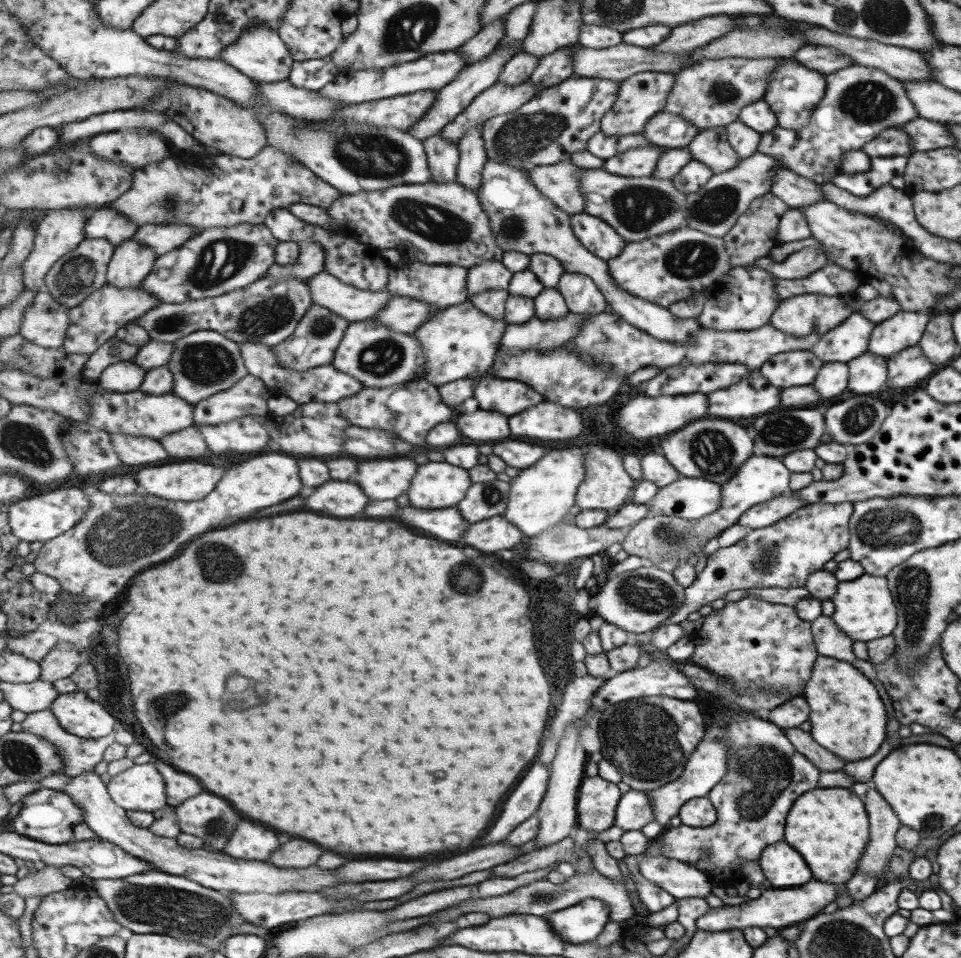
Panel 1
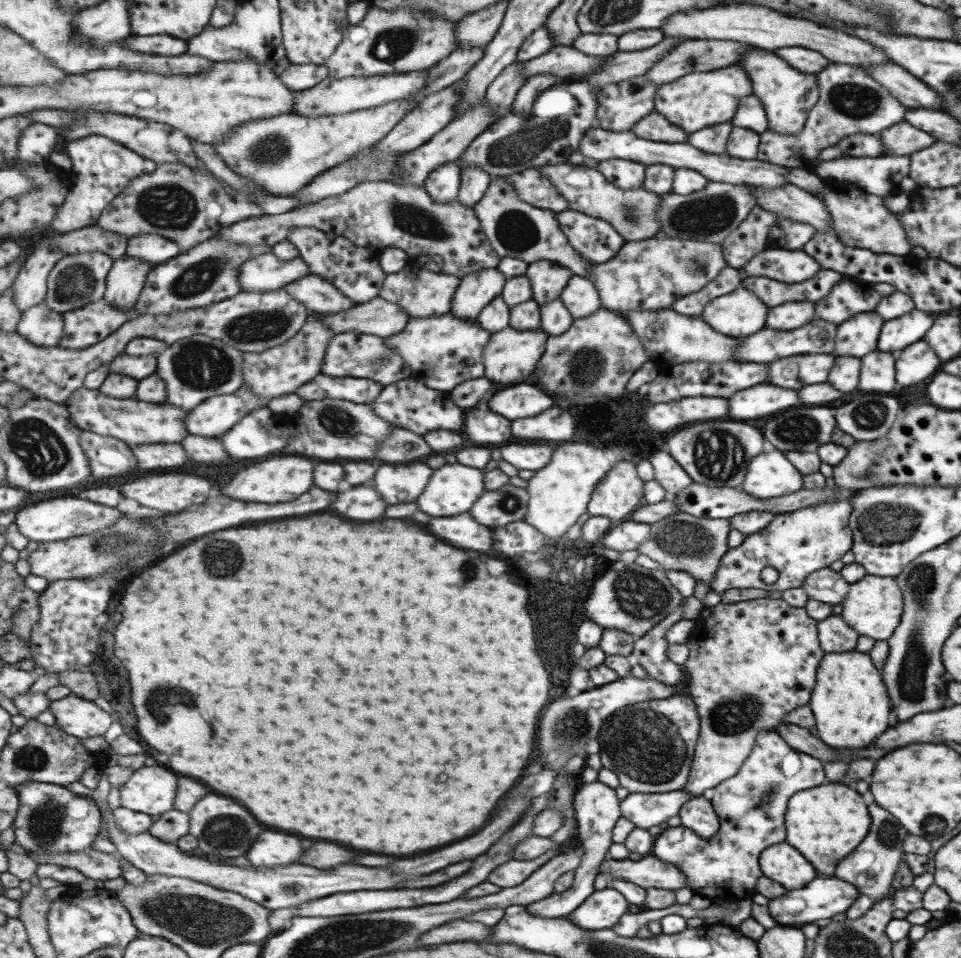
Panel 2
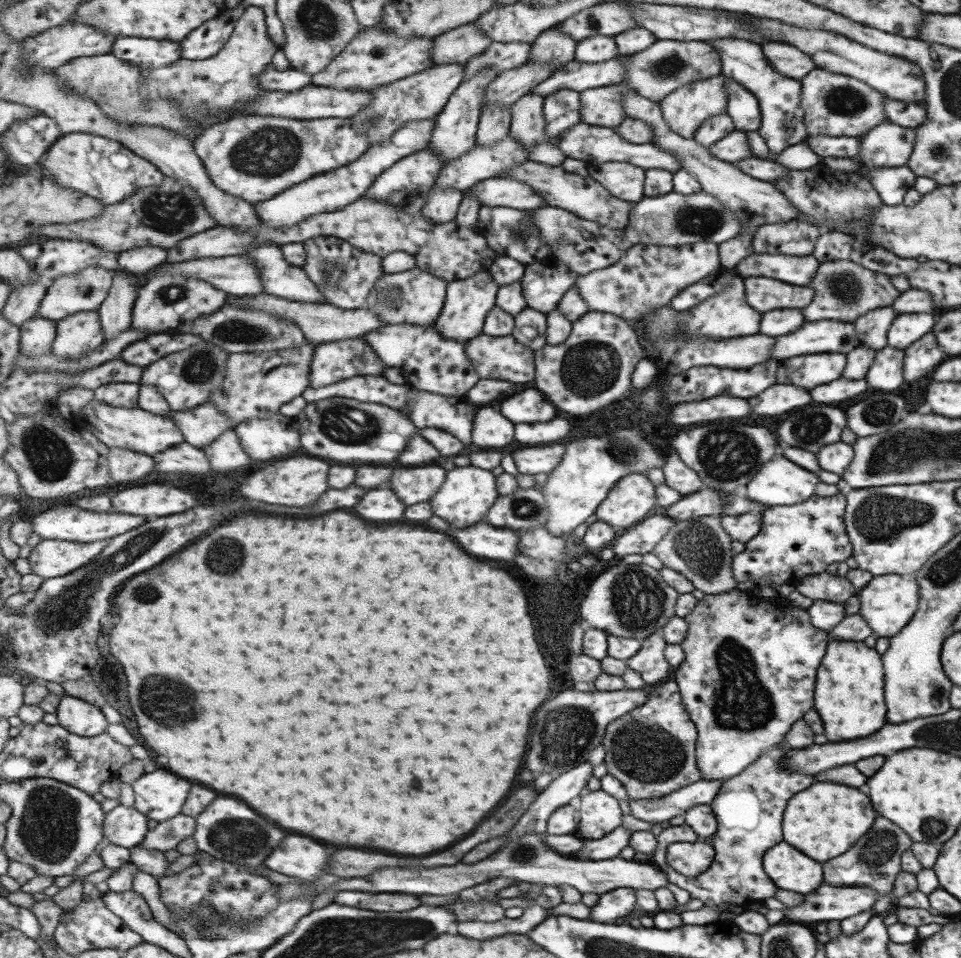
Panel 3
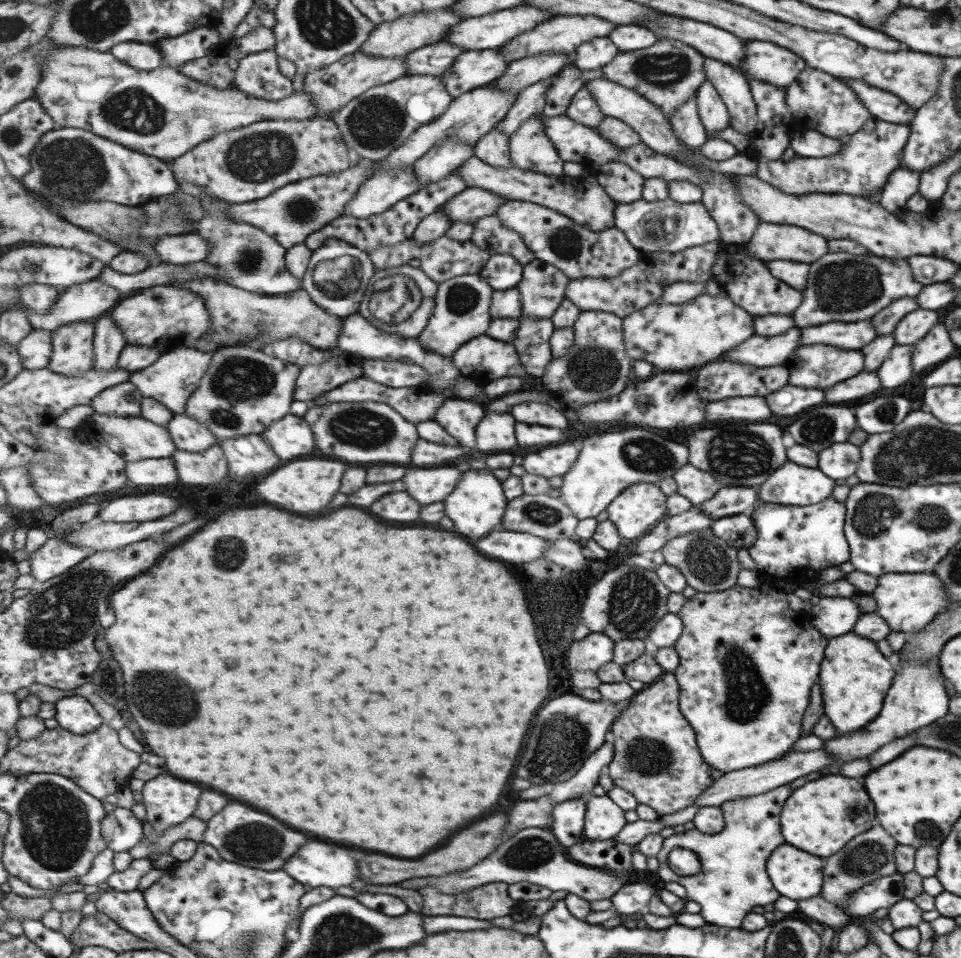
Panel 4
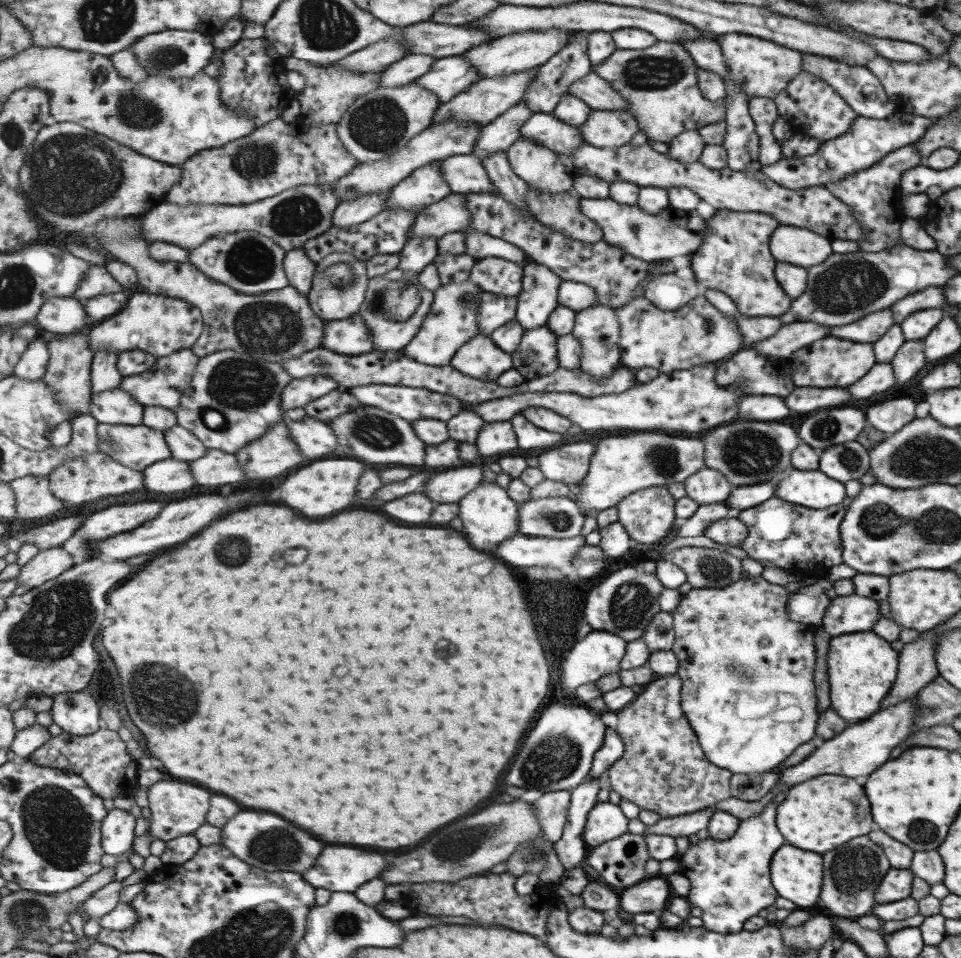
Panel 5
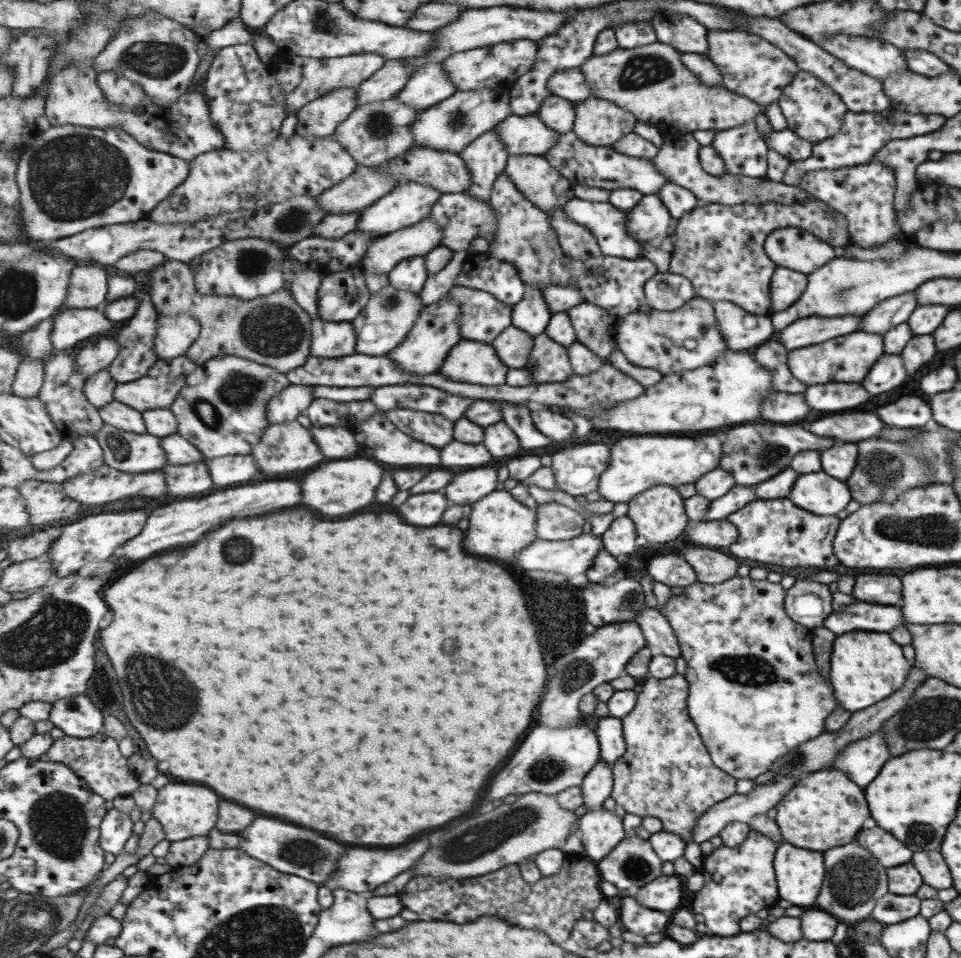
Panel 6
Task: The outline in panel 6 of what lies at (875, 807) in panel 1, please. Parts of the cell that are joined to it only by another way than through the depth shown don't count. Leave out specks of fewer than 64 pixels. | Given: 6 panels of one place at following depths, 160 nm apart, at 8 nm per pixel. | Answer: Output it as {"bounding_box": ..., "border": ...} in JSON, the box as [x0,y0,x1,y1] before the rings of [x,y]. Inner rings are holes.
{"bounding_box":[815,844,887,922],"border":[[[845,844],[823,852],[825,878],[815,906],[833,914],[839,921],[860,922],[869,918],[875,901],[887,891],[886,868],[872,859],[871,853],[857,844]]]}

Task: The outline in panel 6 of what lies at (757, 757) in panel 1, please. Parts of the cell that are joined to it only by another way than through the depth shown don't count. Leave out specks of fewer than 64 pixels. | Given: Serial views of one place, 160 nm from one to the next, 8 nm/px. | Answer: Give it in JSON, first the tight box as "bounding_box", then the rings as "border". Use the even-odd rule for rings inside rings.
{"bounding_box":[692,830,778,937],"border":[[[751,830],[745,840],[737,846],[722,845],[709,855],[702,855],[701,870],[696,870],[705,879],[697,891],[692,910],[703,916],[707,934],[732,937],[740,933],[740,921],[755,912],[772,906],[777,900],[774,868],[771,868],[778,844],[765,835]]]}

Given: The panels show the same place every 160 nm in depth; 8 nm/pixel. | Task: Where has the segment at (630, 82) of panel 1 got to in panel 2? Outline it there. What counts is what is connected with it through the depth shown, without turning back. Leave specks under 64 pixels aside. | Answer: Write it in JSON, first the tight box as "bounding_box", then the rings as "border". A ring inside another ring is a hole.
{"bounding_box":[596,74,658,131],"border":[[[646,74],[606,85],[599,96],[596,127],[632,131],[637,122],[656,110],[658,87]]]}

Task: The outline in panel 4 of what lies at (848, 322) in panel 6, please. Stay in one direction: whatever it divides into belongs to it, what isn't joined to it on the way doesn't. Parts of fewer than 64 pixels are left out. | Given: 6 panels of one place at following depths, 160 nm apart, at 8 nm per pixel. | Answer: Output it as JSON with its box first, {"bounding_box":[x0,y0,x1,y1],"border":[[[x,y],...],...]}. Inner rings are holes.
{"bounding_box":[718,328,801,368],"border":[[[791,328],[785,334],[771,336],[771,338],[753,334],[735,349],[729,349],[718,360],[751,364],[757,368],[777,366],[799,346],[799,338],[801,338],[799,328]]]}

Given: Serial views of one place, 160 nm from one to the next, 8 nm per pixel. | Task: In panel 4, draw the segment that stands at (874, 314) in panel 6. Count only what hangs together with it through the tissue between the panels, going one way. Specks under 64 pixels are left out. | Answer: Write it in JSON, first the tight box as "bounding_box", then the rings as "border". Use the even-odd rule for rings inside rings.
{"bounding_box":[801,320,876,350],"border":[[[869,320],[857,322],[831,322],[823,326],[803,328],[801,346],[805,344],[831,344],[837,348],[859,350],[876,337]]]}

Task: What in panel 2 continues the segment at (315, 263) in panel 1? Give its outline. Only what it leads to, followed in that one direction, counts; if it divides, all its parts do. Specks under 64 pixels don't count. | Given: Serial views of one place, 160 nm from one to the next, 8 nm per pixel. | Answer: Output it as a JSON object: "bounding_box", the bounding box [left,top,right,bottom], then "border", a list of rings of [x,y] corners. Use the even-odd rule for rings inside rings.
{"bounding_box":[240,252,312,292],"border":[[[274,252],[262,254],[244,264],[240,274],[240,285],[243,286],[243,290],[254,290],[255,292],[279,290],[286,284],[312,275],[309,264],[303,257],[284,261]]]}

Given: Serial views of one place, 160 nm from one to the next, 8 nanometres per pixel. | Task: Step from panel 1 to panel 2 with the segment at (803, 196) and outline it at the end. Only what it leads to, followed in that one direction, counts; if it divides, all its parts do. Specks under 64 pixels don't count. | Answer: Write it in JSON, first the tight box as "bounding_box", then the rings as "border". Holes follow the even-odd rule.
{"bounding_box":[578,127,788,189],"border":[[[595,127],[585,134],[578,148],[578,152],[588,158],[596,160],[598,163],[611,159],[625,159],[640,162],[647,166],[666,164],[676,169],[691,168],[700,172],[701,176],[704,176],[710,182],[745,184],[766,189],[776,189],[788,183],[786,182],[786,178],[784,178],[786,167],[761,162],[760,159],[757,158],[753,160],[741,160],[731,158],[727,155],[706,153],[688,142],[657,142],[653,139],[641,138],[641,136],[632,131],[616,132],[604,130],[603,127]]]}

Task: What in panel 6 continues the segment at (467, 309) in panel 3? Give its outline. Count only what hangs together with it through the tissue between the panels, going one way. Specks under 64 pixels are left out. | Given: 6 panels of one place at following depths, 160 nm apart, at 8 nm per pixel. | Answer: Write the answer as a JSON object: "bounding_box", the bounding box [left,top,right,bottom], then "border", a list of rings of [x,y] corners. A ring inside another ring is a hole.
{"bounding_box":[389,293,463,374],"border":[[[450,293],[446,294],[439,302],[423,308],[416,325],[403,342],[403,346],[401,348],[397,346],[397,350],[391,352],[389,358],[393,358],[403,370],[411,374],[433,374],[435,370],[443,366],[445,358],[451,352],[451,346],[463,340],[463,330],[460,327],[462,318],[463,310],[461,310],[460,302],[452,298]]]}

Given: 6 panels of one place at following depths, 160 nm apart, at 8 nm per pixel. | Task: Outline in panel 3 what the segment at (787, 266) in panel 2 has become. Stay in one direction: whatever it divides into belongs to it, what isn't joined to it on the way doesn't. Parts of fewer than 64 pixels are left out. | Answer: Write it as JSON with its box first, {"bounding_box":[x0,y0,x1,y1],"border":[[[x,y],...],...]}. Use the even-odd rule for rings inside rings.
{"bounding_box":[733,253,818,286],"border":[[[751,253],[733,271],[742,278],[765,276],[765,278],[779,280],[785,284],[805,286],[811,282],[818,264],[813,256],[803,258],[803,256],[787,256],[785,254]]]}

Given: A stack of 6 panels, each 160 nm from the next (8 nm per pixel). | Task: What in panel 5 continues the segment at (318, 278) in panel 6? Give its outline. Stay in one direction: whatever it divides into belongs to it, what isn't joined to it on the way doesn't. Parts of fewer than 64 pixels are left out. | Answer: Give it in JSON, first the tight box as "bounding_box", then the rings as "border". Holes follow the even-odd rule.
{"bounding_box":[284,247,317,296],"border":[[[303,247],[288,251],[284,260],[284,268],[290,284],[297,287],[301,294],[307,296],[311,292],[317,266]]]}

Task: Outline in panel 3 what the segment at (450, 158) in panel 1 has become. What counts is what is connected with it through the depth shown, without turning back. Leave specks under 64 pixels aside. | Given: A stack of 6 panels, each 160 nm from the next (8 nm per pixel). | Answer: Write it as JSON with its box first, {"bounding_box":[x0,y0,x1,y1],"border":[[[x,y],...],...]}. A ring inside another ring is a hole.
{"bounding_box":[422,186,465,226],"border":[[[438,186],[438,190],[431,191],[431,194],[427,204],[422,208],[424,217],[444,226],[447,222],[456,220],[465,192]]]}

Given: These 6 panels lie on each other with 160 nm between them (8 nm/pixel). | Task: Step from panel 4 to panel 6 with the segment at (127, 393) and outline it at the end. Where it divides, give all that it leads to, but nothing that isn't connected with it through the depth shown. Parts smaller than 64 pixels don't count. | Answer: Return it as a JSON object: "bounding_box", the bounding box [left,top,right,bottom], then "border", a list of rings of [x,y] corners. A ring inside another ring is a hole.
{"bounding_box":[99,399,148,434],"border":[[[114,399],[107,406],[99,407],[99,410],[106,424],[137,434],[148,433],[143,413],[128,404]]]}

